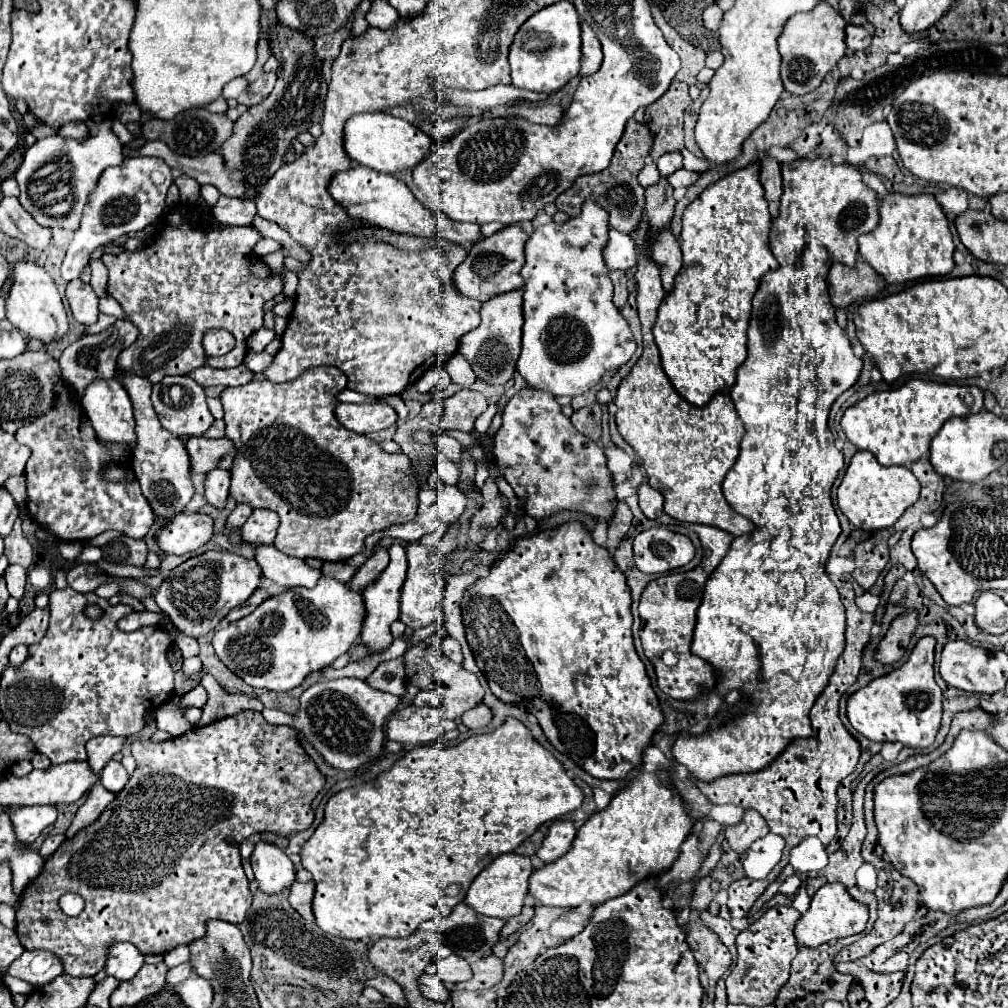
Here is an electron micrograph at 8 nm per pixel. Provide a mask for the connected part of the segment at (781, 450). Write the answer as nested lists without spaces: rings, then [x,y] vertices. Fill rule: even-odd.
[[[797,159],[791,163],[781,165],[783,169],[783,195],[781,195],[781,213],[779,217],[773,221],[771,225],[771,251],[775,255],[775,259],[779,261],[779,267],[767,275],[761,277],[759,289],[753,297],[753,311],[751,311],[751,323],[749,323],[749,357],[747,361],[739,367],[737,371],[737,381],[731,387],[731,399],[735,403],[737,415],[741,417],[743,425],[745,425],[745,435],[741,439],[741,451],[739,457],[735,461],[735,465],[729,469],[725,481],[723,481],[723,495],[727,499],[727,503],[743,517],[751,519],[755,529],[749,535],[741,535],[735,537],[731,543],[729,553],[723,557],[723,561],[719,563],[719,567],[711,573],[711,577],[705,583],[705,591],[703,591],[703,601],[701,607],[697,611],[697,625],[695,625],[695,637],[693,637],[693,645],[691,651],[695,655],[699,655],[701,659],[707,659],[709,663],[713,663],[715,671],[717,671],[717,687],[713,693],[719,693],[721,697],[725,697],[725,693],[729,693],[731,689],[739,689],[743,695],[747,695],[751,699],[749,709],[745,711],[745,715],[737,717],[735,721],[715,729],[715,731],[707,731],[701,735],[683,735],[675,741],[673,745],[673,757],[677,763],[685,765],[687,771],[701,779],[701,781],[713,781],[721,775],[729,775],[729,773],[751,773],[751,771],[759,771],[763,767],[767,767],[787,745],[791,739],[795,737],[809,737],[811,735],[811,721],[809,721],[809,711],[815,703],[815,699],[819,697],[819,693],[825,689],[835,663],[839,659],[839,655],[843,653],[845,647],[845,609],[841,607],[839,595],[837,595],[837,587],[833,587],[831,579],[825,573],[825,563],[829,557],[829,551],[833,547],[833,543],[837,541],[841,527],[839,527],[839,519],[837,513],[833,509],[831,503],[831,487],[843,467],[843,453],[835,447],[833,435],[827,427],[827,415],[829,409],[833,405],[833,401],[847,391],[849,387],[853,387],[853,383],[857,381],[863,361],[859,357],[855,357],[849,337],[845,335],[845,331],[837,325],[835,321],[835,309],[831,305],[829,299],[829,291],[827,291],[827,271],[831,267],[831,263],[843,263],[843,265],[855,265],[857,261],[857,239],[863,233],[869,233],[877,227],[879,223],[879,201],[877,201],[877,193],[873,189],[869,189],[863,183],[861,171],[849,163],[833,163],[831,159]]]

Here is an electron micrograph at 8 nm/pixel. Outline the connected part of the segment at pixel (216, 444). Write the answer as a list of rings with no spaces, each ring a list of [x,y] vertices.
[[[189,439],[185,443],[185,449],[189,451],[191,461],[191,473],[207,473],[213,467],[231,469],[235,459],[235,447],[229,439]]]

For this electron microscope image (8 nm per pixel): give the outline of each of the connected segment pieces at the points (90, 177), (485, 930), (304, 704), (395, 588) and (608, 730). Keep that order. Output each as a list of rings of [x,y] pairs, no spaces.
[[[97,117],[87,121],[87,125],[91,129],[91,135],[87,139],[75,141],[63,139],[59,135],[39,139],[27,149],[23,163],[15,173],[21,187],[21,205],[43,227],[61,227],[75,231],[79,227],[79,219],[89,201],[89,195],[97,187],[97,179],[101,177],[101,173],[111,165],[123,163],[123,145],[111,131],[111,121]]]
[[[457,903],[449,917],[439,921],[441,939],[459,957],[475,963],[481,957],[489,957],[491,947],[499,941],[499,931],[503,919],[489,919],[487,915],[477,915],[469,905]]]
[[[339,677],[331,681],[319,681],[305,689],[301,695],[299,713],[295,717],[279,709],[263,709],[261,715],[273,725],[291,725],[301,731],[335,769],[353,771],[381,755],[383,725],[385,719],[397,709],[397,705],[397,695],[373,689],[355,677]]]
[[[391,545],[389,547],[389,565],[385,567],[385,571],[363,591],[365,597],[365,607],[367,607],[367,617],[363,623],[363,631],[361,631],[361,641],[371,649],[371,653],[379,653],[383,651],[387,645],[391,645],[391,631],[389,625],[399,619],[399,595],[401,595],[401,587],[405,581],[405,571],[407,571],[407,559],[405,559],[405,547],[401,545]]]
[[[565,523],[559,529],[551,529],[551,531],[541,531],[529,537],[519,537],[513,545],[513,549],[501,557],[501,561],[491,567],[489,575],[485,579],[479,579],[473,587],[469,587],[465,591],[463,603],[463,623],[465,623],[465,631],[467,631],[467,641],[471,651],[475,653],[475,661],[479,665],[479,669],[483,671],[483,675],[487,677],[487,683],[491,687],[491,691],[501,699],[501,701],[525,701],[527,711],[531,711],[545,737],[549,739],[549,743],[563,755],[567,755],[569,759],[573,759],[581,769],[585,769],[589,775],[597,777],[597,779],[615,779],[621,781],[625,779],[635,767],[639,767],[643,761],[643,751],[651,745],[655,731],[661,727],[661,723],[665,721],[659,699],[651,687],[651,679],[647,677],[645,665],[639,659],[635,645],[633,645],[633,637],[631,637],[631,595],[629,595],[629,587],[625,583],[625,575],[617,569],[617,565],[613,563],[613,559],[609,557],[605,547],[599,547],[591,535],[583,529],[581,523]]]

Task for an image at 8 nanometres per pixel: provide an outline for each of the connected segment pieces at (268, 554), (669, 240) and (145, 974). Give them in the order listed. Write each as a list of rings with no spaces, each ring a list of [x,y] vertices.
[[[255,545],[253,551],[255,561],[263,569],[263,575],[281,585],[281,589],[289,589],[293,585],[315,587],[321,577],[319,569],[309,567],[303,559],[283,555],[281,551],[277,551],[275,545]]]
[[[661,231],[657,235],[657,241],[651,245],[649,257],[651,257],[651,261],[655,261],[659,265],[663,289],[669,293],[673,289],[675,275],[681,269],[681,249],[679,249],[679,241],[671,235],[671,231]]]
[[[163,961],[153,965],[145,963],[131,981],[119,983],[115,993],[111,995],[111,1007],[137,1005],[141,999],[159,993],[165,985],[165,973],[167,973],[167,965]]]

